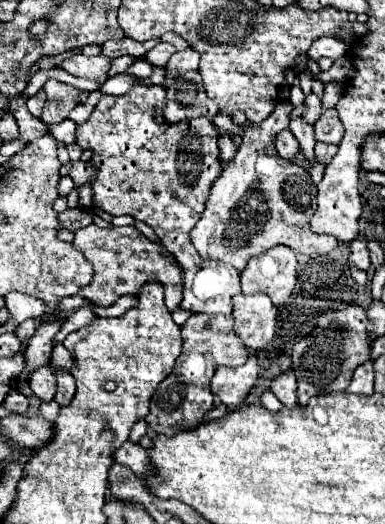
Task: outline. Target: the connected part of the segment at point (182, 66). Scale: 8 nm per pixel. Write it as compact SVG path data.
M191 48L183 50L183 52L175 52L169 62L165 64L165 76L167 76L167 84L173 84L177 76L181 76L187 70L197 70L199 64L199 54Z

